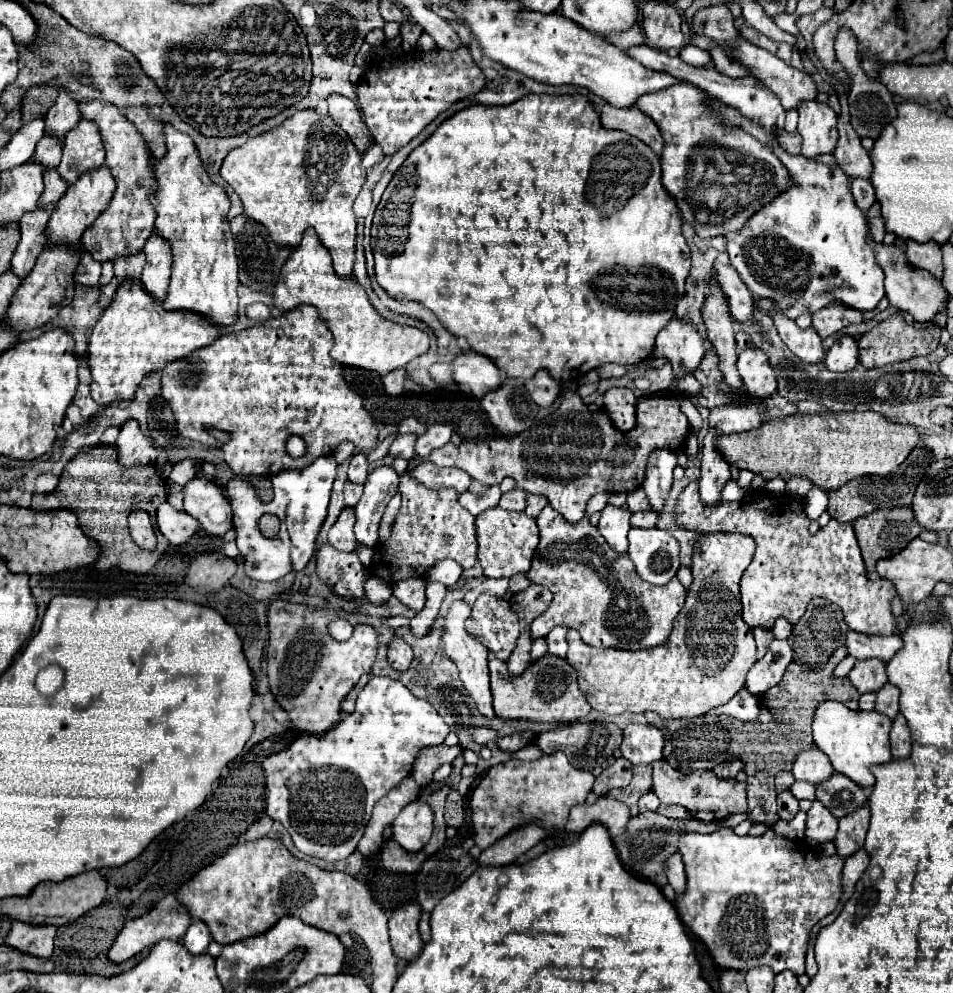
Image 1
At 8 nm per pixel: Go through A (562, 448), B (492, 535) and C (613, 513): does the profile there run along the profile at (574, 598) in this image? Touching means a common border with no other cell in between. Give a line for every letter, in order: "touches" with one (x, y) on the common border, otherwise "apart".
A: touches (562, 515)
B: touches (537, 544)
C: touches (607, 542)

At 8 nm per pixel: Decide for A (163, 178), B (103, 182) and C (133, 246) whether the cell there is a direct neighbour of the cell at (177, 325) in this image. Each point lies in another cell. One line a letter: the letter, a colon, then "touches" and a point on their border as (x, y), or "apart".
A: touches (194, 312)
B: apart
C: apart

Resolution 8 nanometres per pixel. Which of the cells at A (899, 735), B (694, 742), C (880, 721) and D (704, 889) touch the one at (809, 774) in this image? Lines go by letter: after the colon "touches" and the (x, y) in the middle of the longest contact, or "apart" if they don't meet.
A: apart
B: touches (797, 756)
C: touches (826, 756)
D: apart

